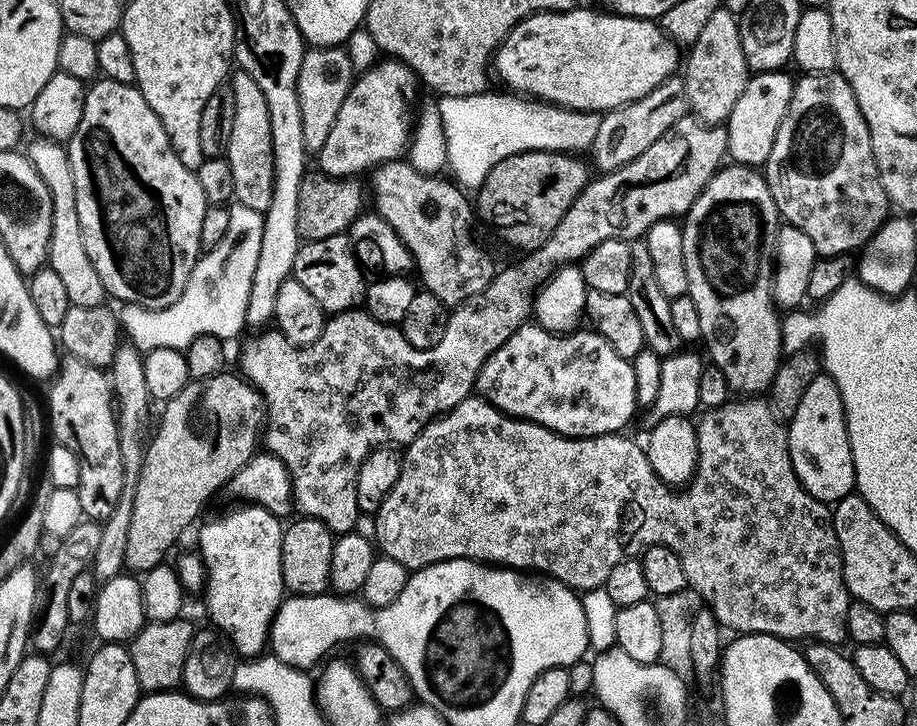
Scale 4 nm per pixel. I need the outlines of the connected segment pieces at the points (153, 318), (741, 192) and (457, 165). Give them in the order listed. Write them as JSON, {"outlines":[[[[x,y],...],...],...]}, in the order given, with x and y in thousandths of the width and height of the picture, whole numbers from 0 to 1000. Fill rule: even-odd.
{"outlines":[[[[254,280],[249,287],[251,295],[251,313],[246,315],[246,328],[242,328],[242,333],[238,333],[238,339],[233,339],[233,344],[222,347],[218,357],[214,360],[212,372],[207,377],[207,383],[203,388],[203,399],[198,399],[198,405],[194,410],[194,416],[190,416],[180,424],[156,424],[149,419],[132,417],[129,424],[129,434],[131,437],[131,450],[134,461],[137,464],[138,472],[146,475],[154,488],[162,485],[164,482],[172,482],[173,479],[194,479],[203,481],[207,477],[207,471],[212,471],[212,466],[216,466],[220,460],[229,460],[237,463],[240,468],[249,471],[252,470],[252,463],[257,463],[262,456],[267,456],[268,448],[266,439],[268,438],[268,421],[273,416],[273,388],[277,388],[277,372],[281,372],[281,343],[286,339],[286,311],[288,310],[288,299],[282,292],[273,289],[273,284],[264,284],[263,281]]],[[[802,223],[786,230],[774,245],[772,255],[764,262],[761,273],[757,273],[752,289],[744,299],[744,344],[748,354],[750,408],[757,410],[761,438],[766,442],[763,468],[772,478],[771,494],[780,507],[787,510],[787,515],[792,515],[795,536],[811,548],[839,539],[857,485],[853,435],[844,417],[846,329],[852,313],[853,299],[840,267],[836,248],[826,233]]],[[[529,124],[519,132],[479,134],[482,179],[486,185],[486,231],[493,236],[492,247],[503,259],[523,259],[540,226],[566,209],[632,212],[636,204],[637,208],[644,205],[654,172],[651,156],[628,154],[624,149],[607,149],[593,140],[550,132],[540,132],[535,124]]]]}

